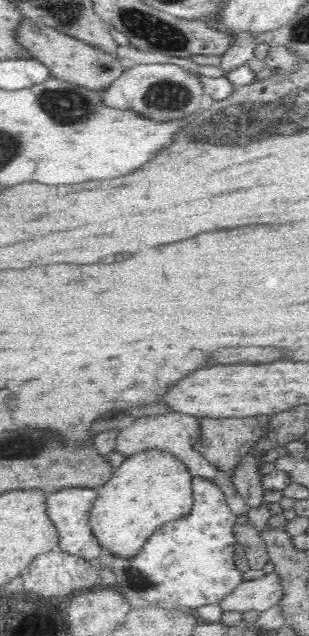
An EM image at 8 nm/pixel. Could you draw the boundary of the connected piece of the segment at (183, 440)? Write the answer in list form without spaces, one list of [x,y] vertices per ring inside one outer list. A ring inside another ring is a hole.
[[[176,411],[168,414],[157,414],[149,416],[145,414],[142,418],[134,421],[128,428],[124,428],[116,440],[115,449],[124,457],[132,456],[136,452],[142,452],[148,448],[162,448],[174,453],[189,469],[195,477],[204,477],[217,484],[227,498],[231,511],[236,515],[243,515],[250,510],[244,497],[239,494],[237,488],[228,477],[226,471],[220,470],[217,466],[210,464],[204,455],[197,451],[196,444],[200,440],[201,424],[196,416],[185,415]]]

